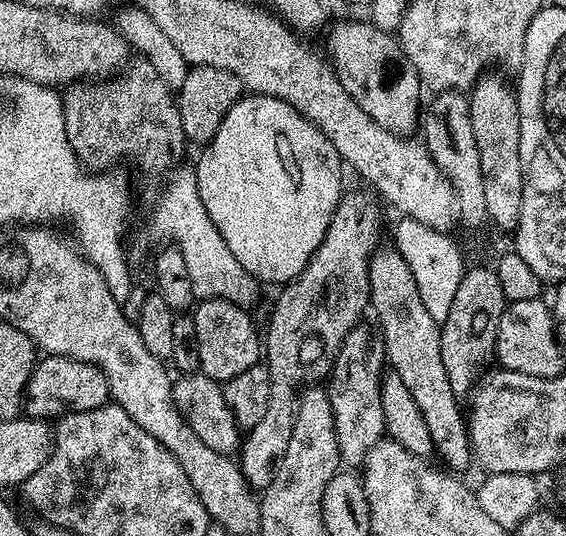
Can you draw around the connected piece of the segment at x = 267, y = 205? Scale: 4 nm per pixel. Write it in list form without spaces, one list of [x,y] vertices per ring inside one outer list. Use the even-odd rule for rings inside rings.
[[[246,93],[223,116],[219,132],[205,143],[200,154],[201,159],[195,163],[199,200],[203,200],[207,216],[215,220],[215,228],[227,240],[227,248],[231,248],[235,260],[262,284],[284,284],[297,278],[307,268],[315,248],[323,244],[323,236],[343,193],[343,163],[335,152],[335,144],[323,136],[318,126],[295,112],[291,104],[275,96]]]

